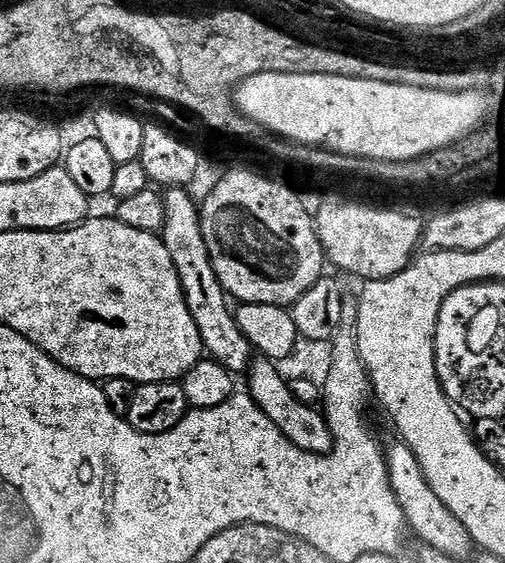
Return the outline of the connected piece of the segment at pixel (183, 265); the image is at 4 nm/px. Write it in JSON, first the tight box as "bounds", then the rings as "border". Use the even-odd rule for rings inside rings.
{"bounds":[162,188,254,375],"border":[[[169,188],[163,194],[163,200],[165,221],[162,240],[166,251],[170,251],[170,259],[174,259],[186,307],[198,327],[207,356],[234,375],[247,374],[254,360],[254,350],[252,344],[242,335],[230,305],[228,309],[230,298],[220,285],[212,266],[210,251],[206,247],[206,239],[202,235],[198,202],[185,188]]]}

